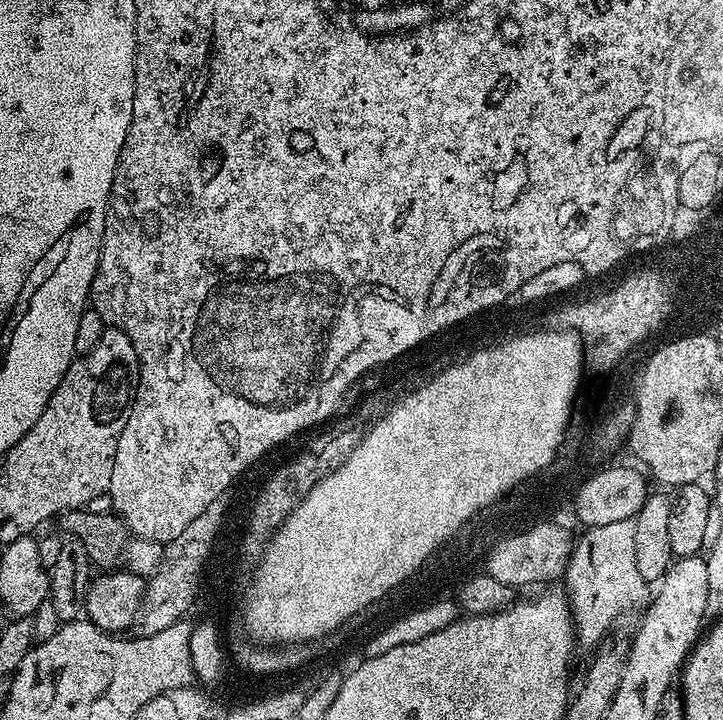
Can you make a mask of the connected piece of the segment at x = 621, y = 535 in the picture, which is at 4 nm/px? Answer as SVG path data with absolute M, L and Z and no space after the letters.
M634 519L610 522L607 526L588 528L585 536L575 541L572 555L568 557L568 570L564 573L563 583L568 583L566 595L568 607L572 610L572 627L577 641L584 644L599 645L609 635L612 623L623 612L631 610L635 604L643 605L650 596L650 584L638 574L638 561L634 555Z

